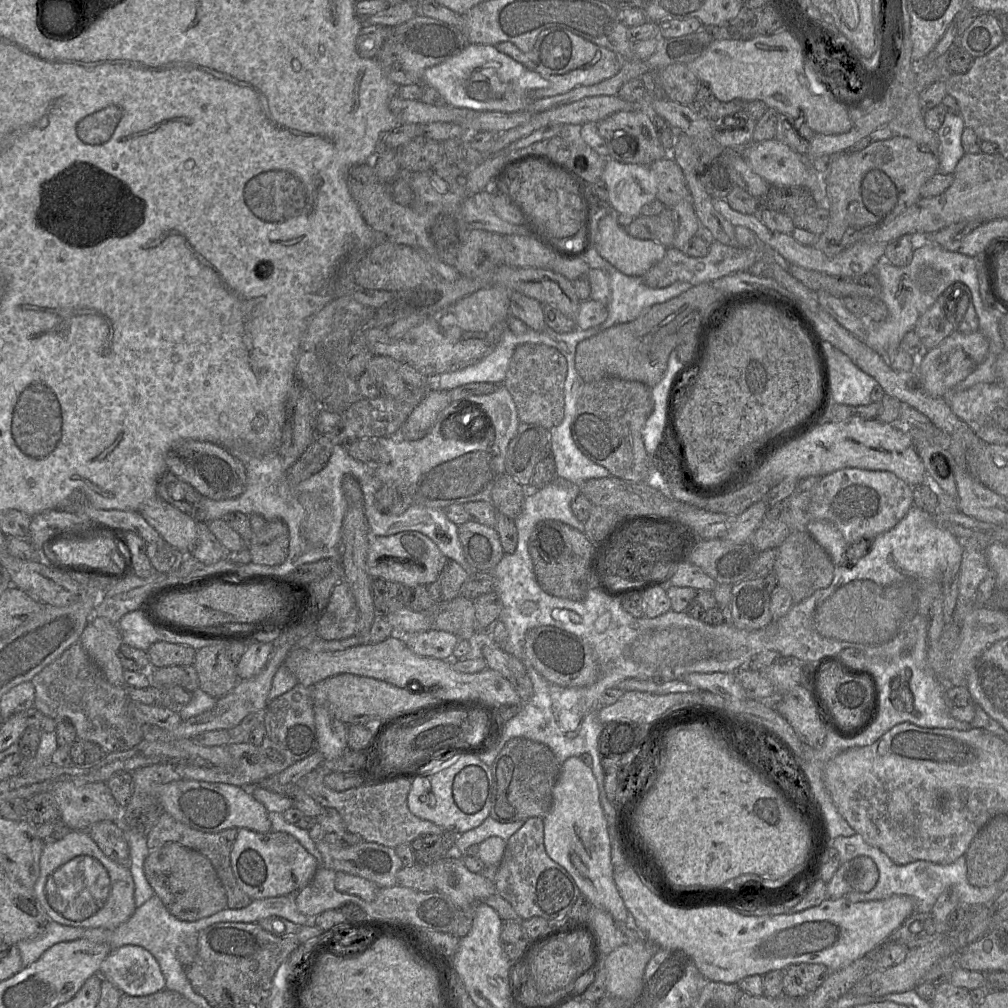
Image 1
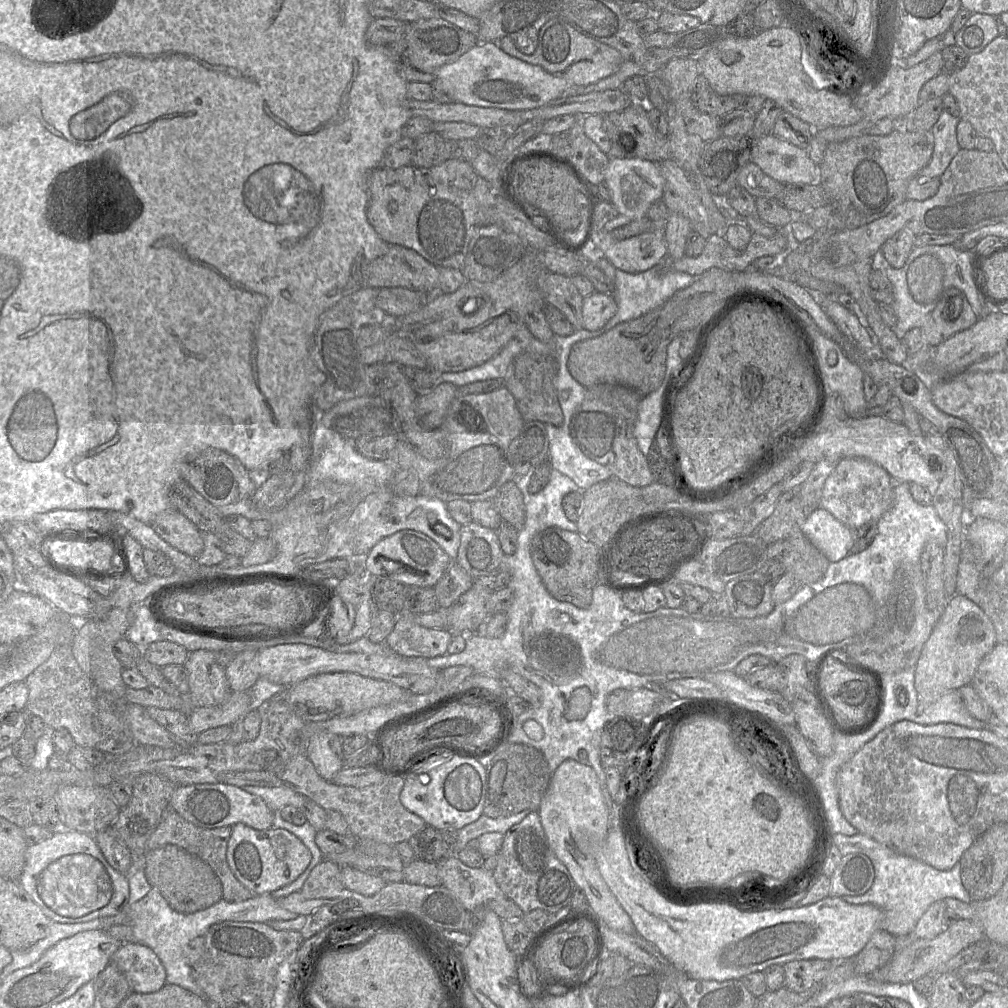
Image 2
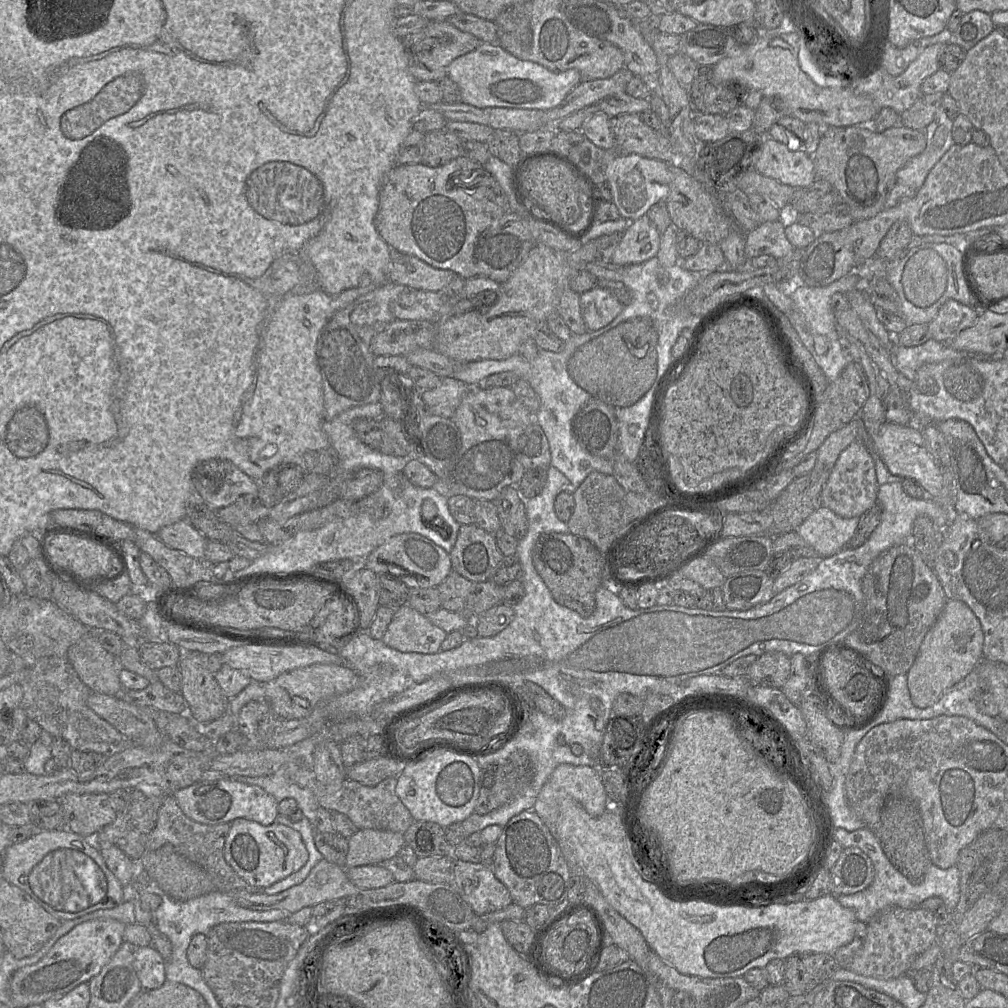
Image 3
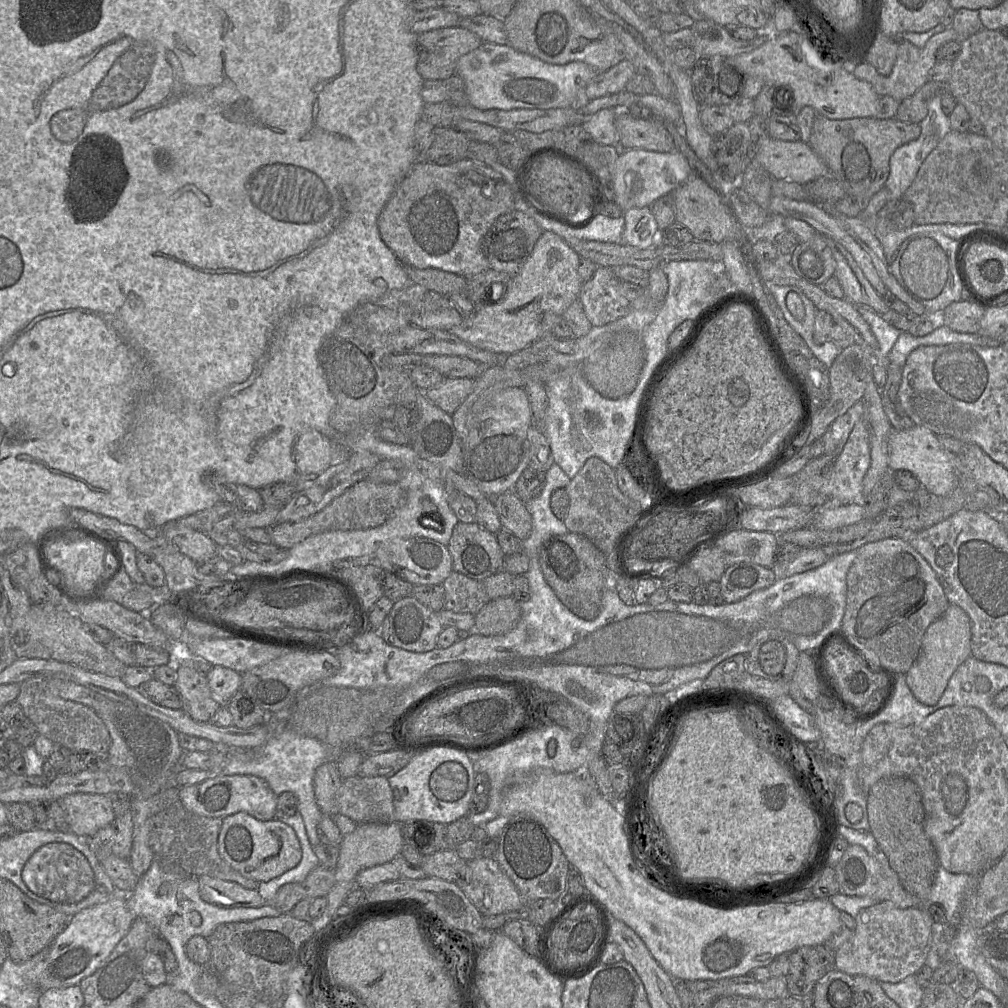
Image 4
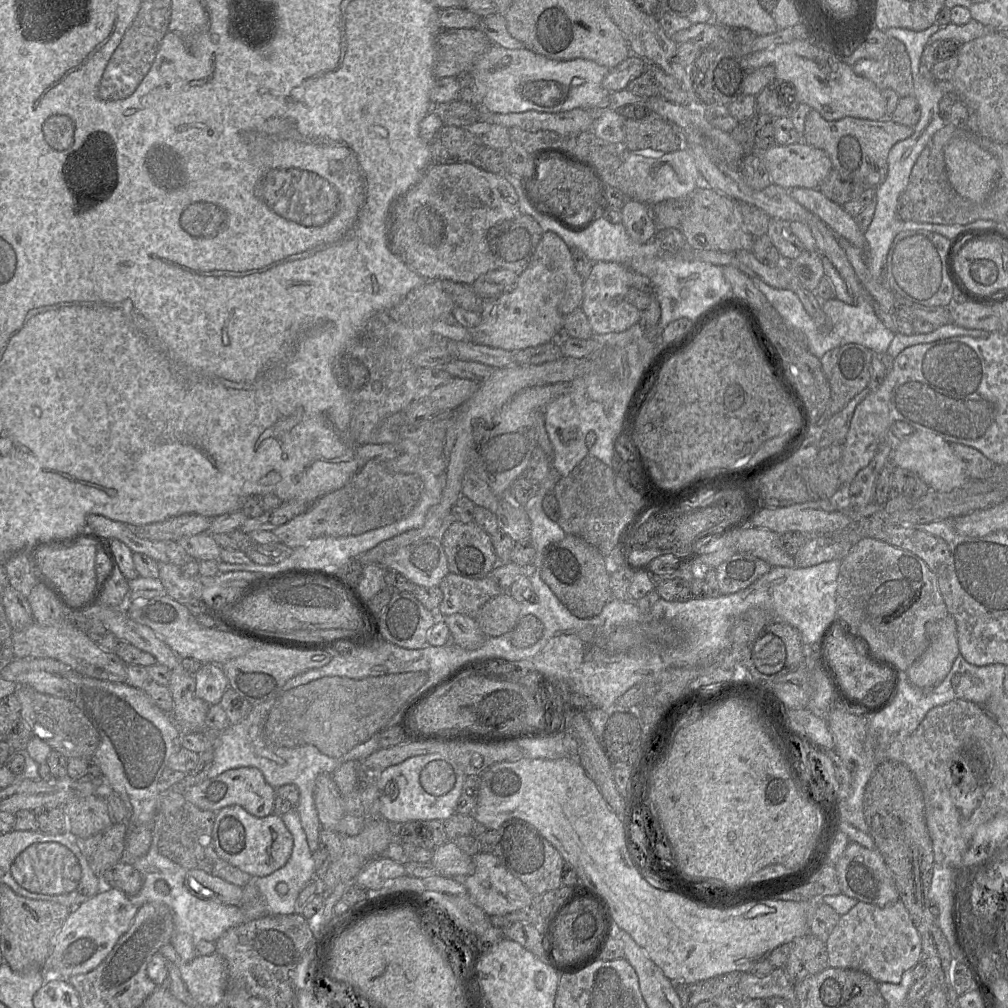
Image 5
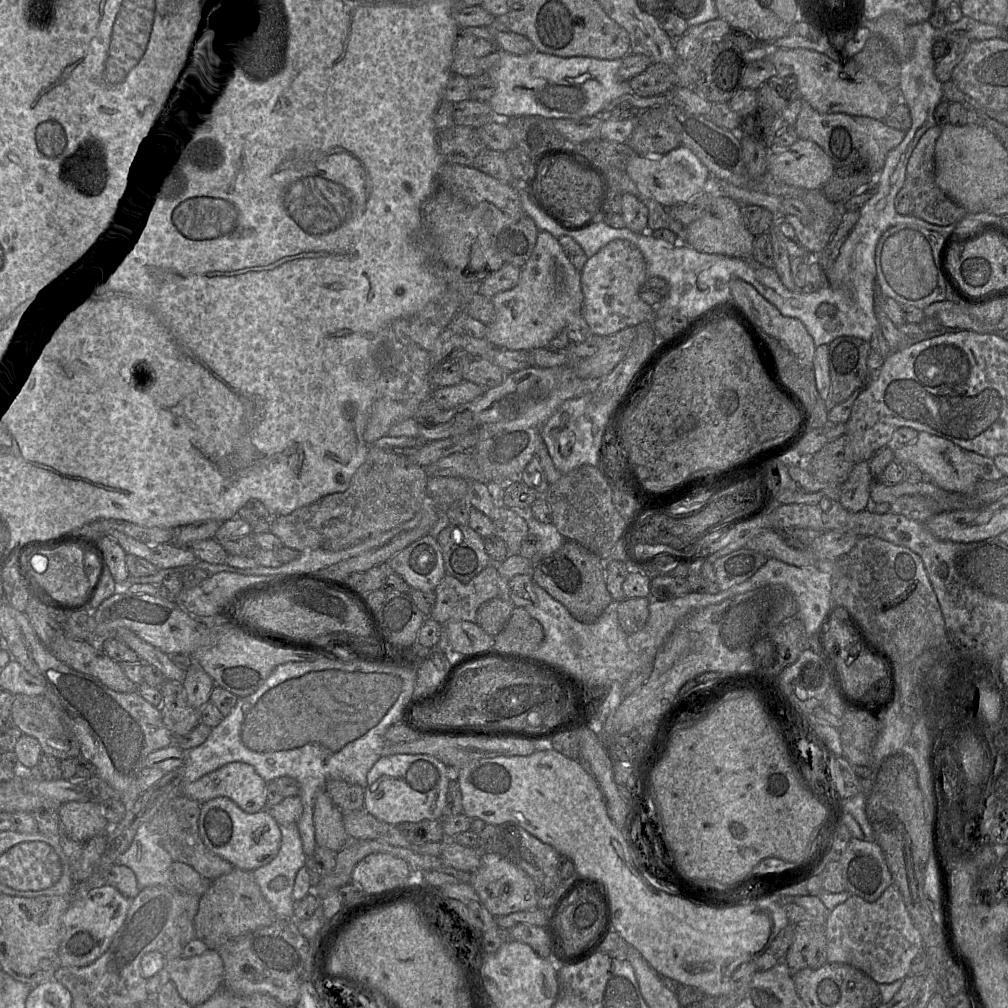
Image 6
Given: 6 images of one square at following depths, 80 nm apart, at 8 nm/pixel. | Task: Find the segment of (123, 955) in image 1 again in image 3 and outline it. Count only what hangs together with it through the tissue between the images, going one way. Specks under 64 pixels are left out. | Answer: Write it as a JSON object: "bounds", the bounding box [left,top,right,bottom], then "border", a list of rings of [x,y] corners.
{"bounds":[134,946,166,990],"border":[[[151,946],[137,947],[134,967],[143,990],[160,988],[166,980],[166,961]]]}

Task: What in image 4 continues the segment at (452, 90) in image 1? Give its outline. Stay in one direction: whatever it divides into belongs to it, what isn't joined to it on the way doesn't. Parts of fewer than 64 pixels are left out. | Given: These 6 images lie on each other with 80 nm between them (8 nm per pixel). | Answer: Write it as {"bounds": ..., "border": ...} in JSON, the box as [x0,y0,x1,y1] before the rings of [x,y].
{"bounds":[455,42,599,110],"border":[[[484,42],[459,58],[455,74],[465,83],[469,104],[480,110],[547,110],[570,107],[580,91],[599,73],[584,62],[553,65],[509,45]]]}

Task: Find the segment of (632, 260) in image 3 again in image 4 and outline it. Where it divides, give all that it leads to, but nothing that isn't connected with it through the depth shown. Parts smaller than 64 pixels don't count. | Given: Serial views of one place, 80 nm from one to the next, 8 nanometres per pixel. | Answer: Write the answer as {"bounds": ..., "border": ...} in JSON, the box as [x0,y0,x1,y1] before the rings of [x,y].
{"bounds":[622,207,658,249],"border":[[[650,207],[632,208],[623,213],[625,220],[622,243],[648,249],[658,243],[658,227]]]}

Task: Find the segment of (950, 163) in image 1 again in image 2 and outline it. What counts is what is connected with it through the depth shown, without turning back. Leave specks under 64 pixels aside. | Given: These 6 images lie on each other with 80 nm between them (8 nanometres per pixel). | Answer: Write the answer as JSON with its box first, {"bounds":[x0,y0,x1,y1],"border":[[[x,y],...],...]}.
{"bounds":[920,110,960,178],"border":[[[946,110],[941,112],[929,131],[933,142],[933,153],[929,163],[920,171],[920,176],[939,178],[960,151],[956,136],[959,120],[960,118],[952,116]]]}

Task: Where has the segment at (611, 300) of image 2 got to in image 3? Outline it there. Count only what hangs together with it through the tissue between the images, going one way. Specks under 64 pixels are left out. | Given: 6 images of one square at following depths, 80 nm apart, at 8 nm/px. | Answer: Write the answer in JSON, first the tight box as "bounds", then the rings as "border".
{"bounds":[580,285,624,332],"border":[[[596,285],[580,295],[580,308],[587,330],[593,332],[609,325],[624,305],[609,290]]]}

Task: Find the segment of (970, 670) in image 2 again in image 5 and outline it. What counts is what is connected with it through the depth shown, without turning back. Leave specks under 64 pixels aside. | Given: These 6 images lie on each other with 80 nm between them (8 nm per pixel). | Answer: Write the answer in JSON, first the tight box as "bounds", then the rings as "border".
{"bounds":[906,614,960,689],"border":[[[951,614],[926,625],[929,646],[906,671],[909,681],[921,689],[939,685],[960,655],[957,627]]]}

